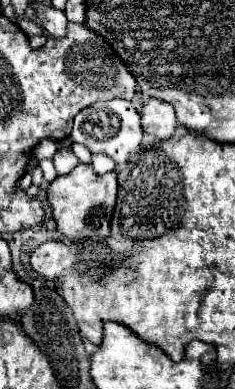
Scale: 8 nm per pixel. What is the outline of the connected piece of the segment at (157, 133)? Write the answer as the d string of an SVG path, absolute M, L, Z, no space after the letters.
M147 99L141 109L141 127L157 139L169 139L175 133L175 109L159 99Z

